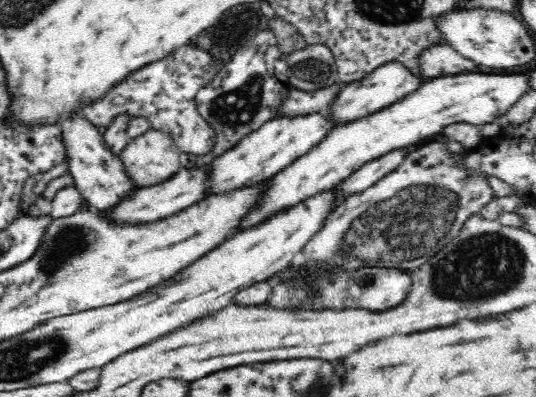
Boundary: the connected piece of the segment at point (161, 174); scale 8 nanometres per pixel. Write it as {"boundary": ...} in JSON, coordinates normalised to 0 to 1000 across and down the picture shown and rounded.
{"boundary":[[[280,325],[276,332],[248,348],[226,385],[229,423],[248,453],[254,471],[274,471],[299,463],[315,451],[328,431],[338,426],[336,378],[328,373],[321,345]]]}

